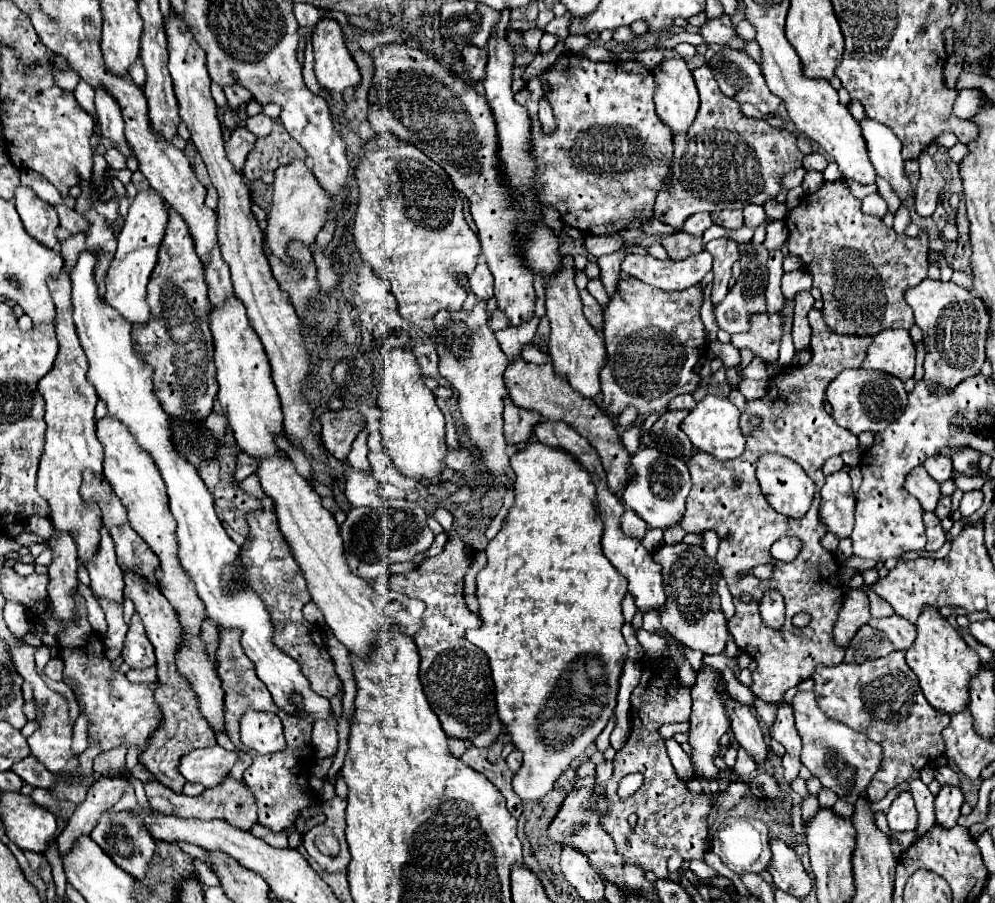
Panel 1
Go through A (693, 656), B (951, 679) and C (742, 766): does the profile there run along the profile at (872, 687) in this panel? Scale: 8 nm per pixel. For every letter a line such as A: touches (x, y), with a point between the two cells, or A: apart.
A: apart
B: touches (921, 688)
C: apart

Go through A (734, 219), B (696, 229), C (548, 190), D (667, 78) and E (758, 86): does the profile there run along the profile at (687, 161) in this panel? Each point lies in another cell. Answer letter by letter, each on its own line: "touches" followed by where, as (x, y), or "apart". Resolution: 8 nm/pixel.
A: touches (726, 209)
B: touches (691, 215)
C: touches (666, 175)
D: touches (698, 107)
E: touches (719, 88)

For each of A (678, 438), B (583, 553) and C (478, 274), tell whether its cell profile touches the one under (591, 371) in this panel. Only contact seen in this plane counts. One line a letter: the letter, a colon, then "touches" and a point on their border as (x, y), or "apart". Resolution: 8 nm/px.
A: apart
B: apart
C: apart

